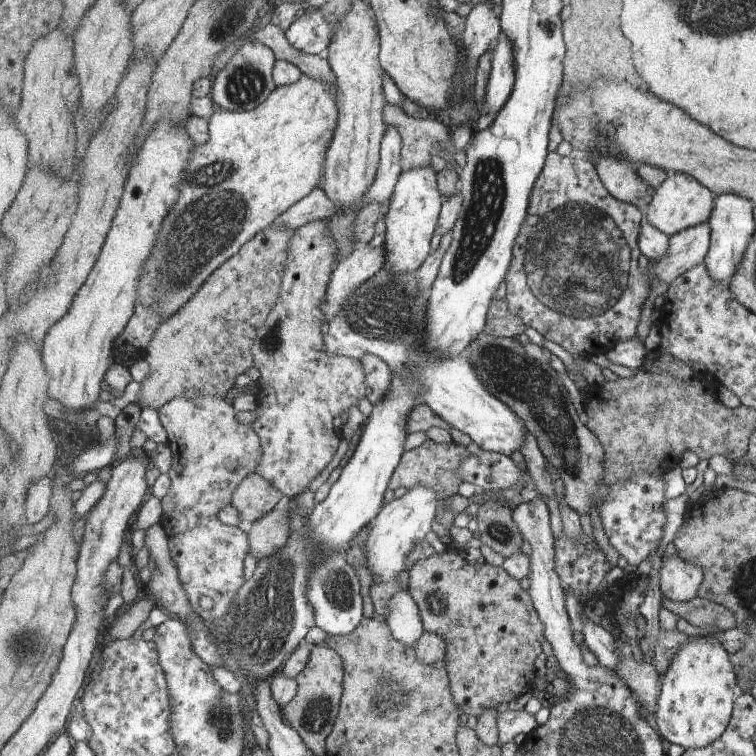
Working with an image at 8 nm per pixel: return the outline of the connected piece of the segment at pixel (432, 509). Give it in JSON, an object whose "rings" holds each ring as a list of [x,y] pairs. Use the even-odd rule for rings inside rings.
{"rings":[[[416,486],[402,497],[384,505],[370,527],[366,555],[368,569],[379,583],[395,581],[398,575],[409,571],[420,561],[425,550],[425,536],[436,521],[438,494],[435,489]]]}

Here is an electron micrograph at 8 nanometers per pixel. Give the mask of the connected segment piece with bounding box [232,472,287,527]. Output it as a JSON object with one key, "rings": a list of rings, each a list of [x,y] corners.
{"rings":[[[257,472],[245,478],[232,498],[232,505],[240,510],[246,527],[286,502],[283,492]]]}

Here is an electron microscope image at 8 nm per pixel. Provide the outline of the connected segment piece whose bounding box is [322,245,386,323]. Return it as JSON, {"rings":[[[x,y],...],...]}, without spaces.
{"rings":[[[383,245],[374,249],[360,246],[337,264],[322,302],[328,323],[339,314],[350,295],[385,266],[385,255]]]}

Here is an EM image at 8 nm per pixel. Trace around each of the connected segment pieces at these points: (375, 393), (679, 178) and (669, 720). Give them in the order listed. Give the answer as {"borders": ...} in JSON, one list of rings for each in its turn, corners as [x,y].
{"borders":[[[[364,354],[359,360],[366,374],[367,398],[373,405],[377,404],[391,388],[393,369],[388,362],[372,354]]],[[[674,173],[665,179],[665,182],[655,190],[653,200],[647,206],[648,221],[661,232],[672,237],[674,234],[687,230],[708,221],[716,202],[716,195],[709,187],[699,182],[693,175]]],[[[698,635],[685,641],[672,658],[666,673],[661,675],[661,694],[657,703],[656,724],[661,736],[685,749],[700,749],[713,744],[728,728],[739,697],[738,669],[731,664],[725,645],[712,635]]]]}

